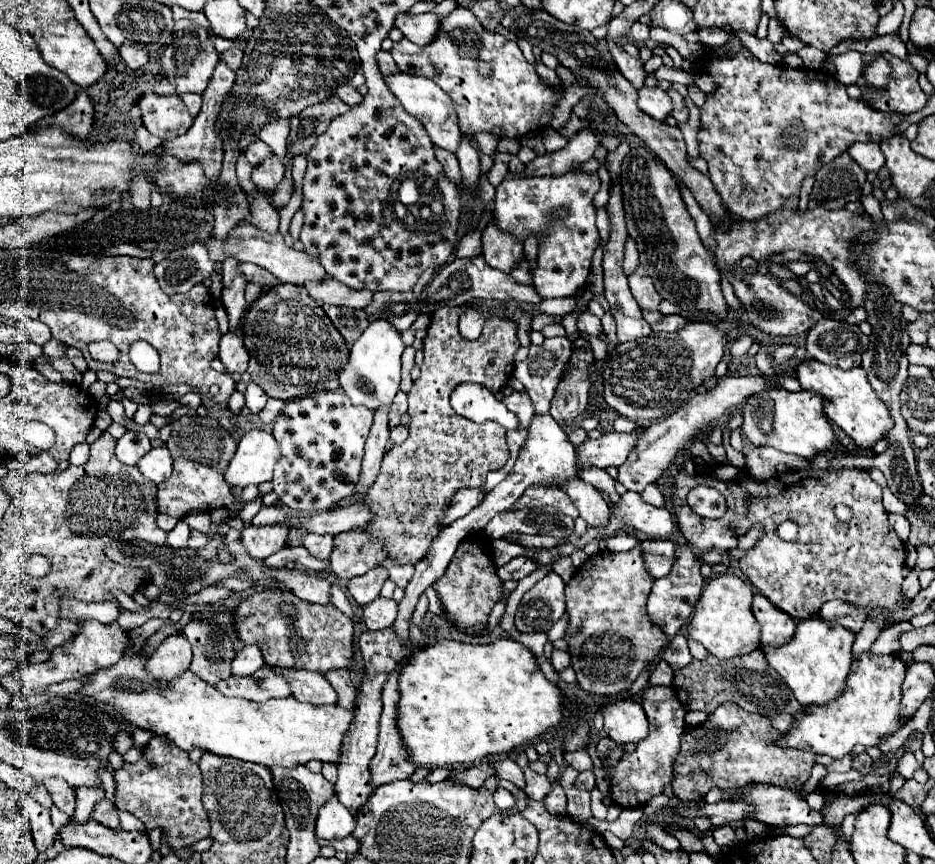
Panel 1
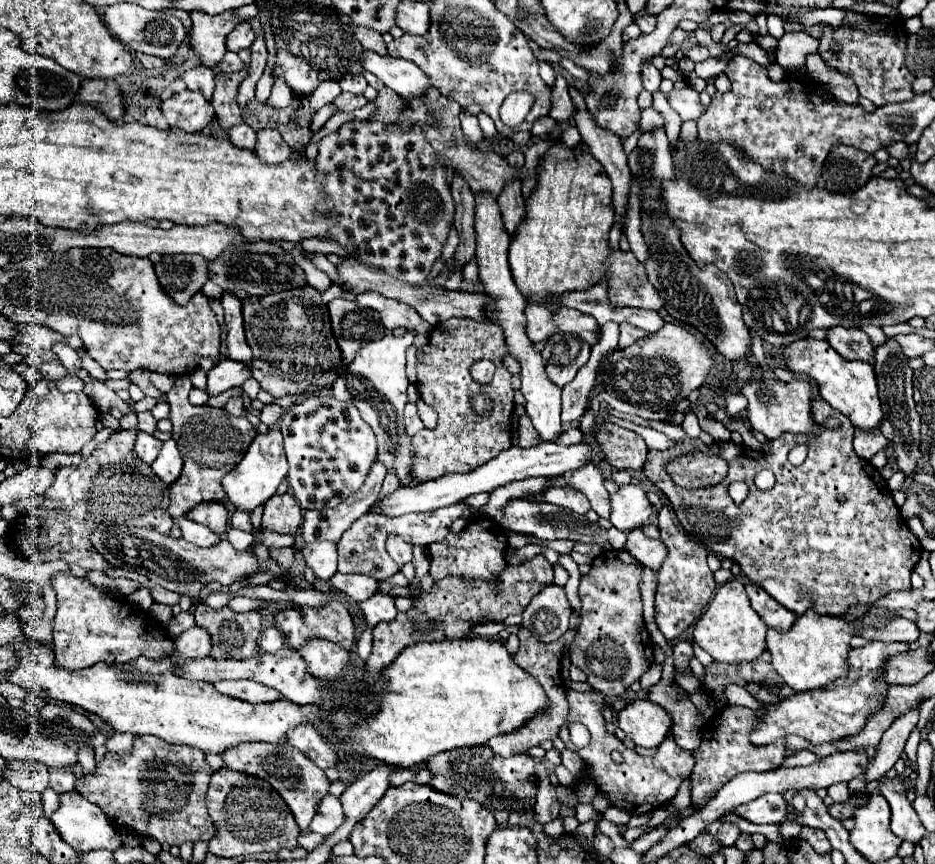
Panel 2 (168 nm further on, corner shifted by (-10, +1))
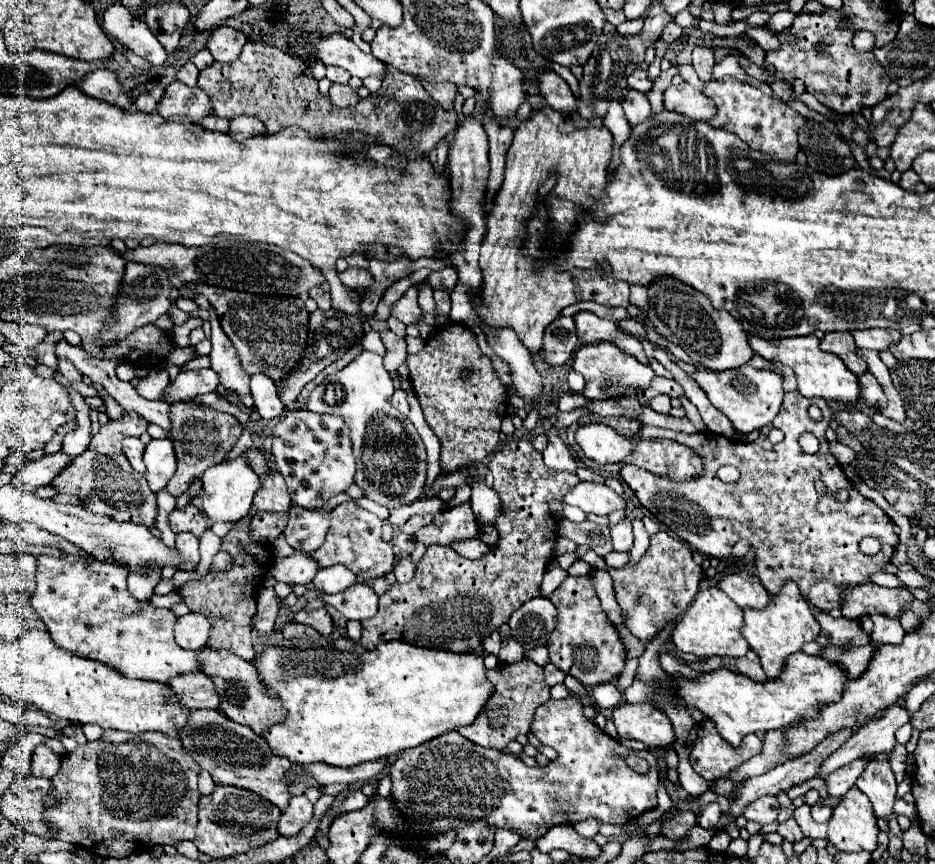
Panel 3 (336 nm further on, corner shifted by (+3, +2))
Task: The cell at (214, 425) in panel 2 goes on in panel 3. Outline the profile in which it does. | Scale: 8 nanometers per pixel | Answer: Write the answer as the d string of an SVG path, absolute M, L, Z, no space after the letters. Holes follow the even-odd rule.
M194 401L174 403L170 407L170 419L172 419L172 443L178 459L178 469L166 489L170 495L180 497L190 487L194 477L202 477L202 473L208 467L222 463L226 459L228 451L234 447L234 443L242 433L242 425L232 415L220 413L212 407L204 407Z

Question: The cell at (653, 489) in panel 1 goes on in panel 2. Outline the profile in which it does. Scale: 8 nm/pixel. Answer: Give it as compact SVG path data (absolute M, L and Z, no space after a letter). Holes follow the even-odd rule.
M665 504L659 512L659 530L661 540L669 548L669 556L665 558L659 572L659 586L655 592L655 622L663 636L667 640L673 640L679 638L703 614L703 610L715 594L717 582L713 580L713 572L707 566L709 552L697 538L677 530L677 526L671 520L671 510Z

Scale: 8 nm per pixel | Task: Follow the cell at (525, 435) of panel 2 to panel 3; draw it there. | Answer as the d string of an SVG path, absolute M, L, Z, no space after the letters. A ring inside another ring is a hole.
M510 441L498 447L492 457L488 459L488 469L494 475L494 489L500 497L502 509L492 523L498 531L498 543L490 547L490 551L476 559L468 561L460 557L450 547L430 545L422 559L418 561L416 575L408 583L394 583L382 597L378 605L378 613L372 619L362 621L362 639L360 645L366 649L374 649L376 645L392 639L404 639L412 645L430 647L430 649L444 649L452 653L468 653L482 647L482 641L490 637L496 629L508 623L510 615L524 605L526 601L540 595L540 585L544 571L548 569L550 561L554 559L554 543L556 535L556 515L548 511L548 503L562 499L564 491L576 485L580 479L570 471L550 471L544 461L542 453L538 453L530 441Z

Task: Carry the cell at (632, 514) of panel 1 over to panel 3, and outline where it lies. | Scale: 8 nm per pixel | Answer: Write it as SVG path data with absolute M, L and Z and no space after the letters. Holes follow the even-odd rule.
M584 481L574 485L564 495L564 503L596 515L610 515L616 509L626 509L626 501L620 495L616 495L610 487L598 483L584 483Z

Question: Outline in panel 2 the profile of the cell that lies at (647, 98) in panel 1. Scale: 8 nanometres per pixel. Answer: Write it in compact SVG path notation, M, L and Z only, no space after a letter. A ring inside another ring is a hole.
M689 86L681 88L681 90L671 90L667 96L671 108L683 118L683 120L697 120L705 108L699 102L699 94L695 90L691 90Z

